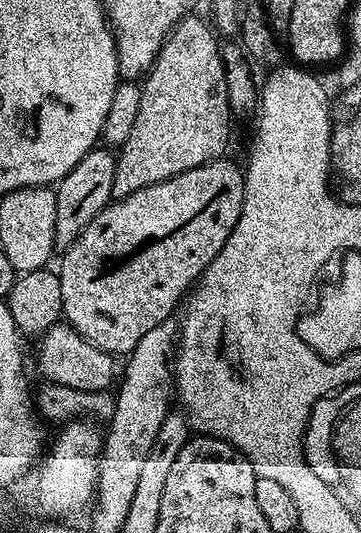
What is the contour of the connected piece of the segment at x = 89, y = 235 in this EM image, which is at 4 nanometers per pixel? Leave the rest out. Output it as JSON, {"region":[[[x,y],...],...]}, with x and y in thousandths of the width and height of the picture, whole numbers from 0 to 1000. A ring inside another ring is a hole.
{"region":[[[623,302],[576,304],[496,330],[385,353],[385,360],[363,360],[349,371],[305,377],[175,471],[163,505],[169,585],[177,602],[230,638],[316,668],[346,668],[418,615],[474,595],[490,565],[496,574],[584,488],[596,488],[668,403],[679,330],[659,306],[654,311]]]}

